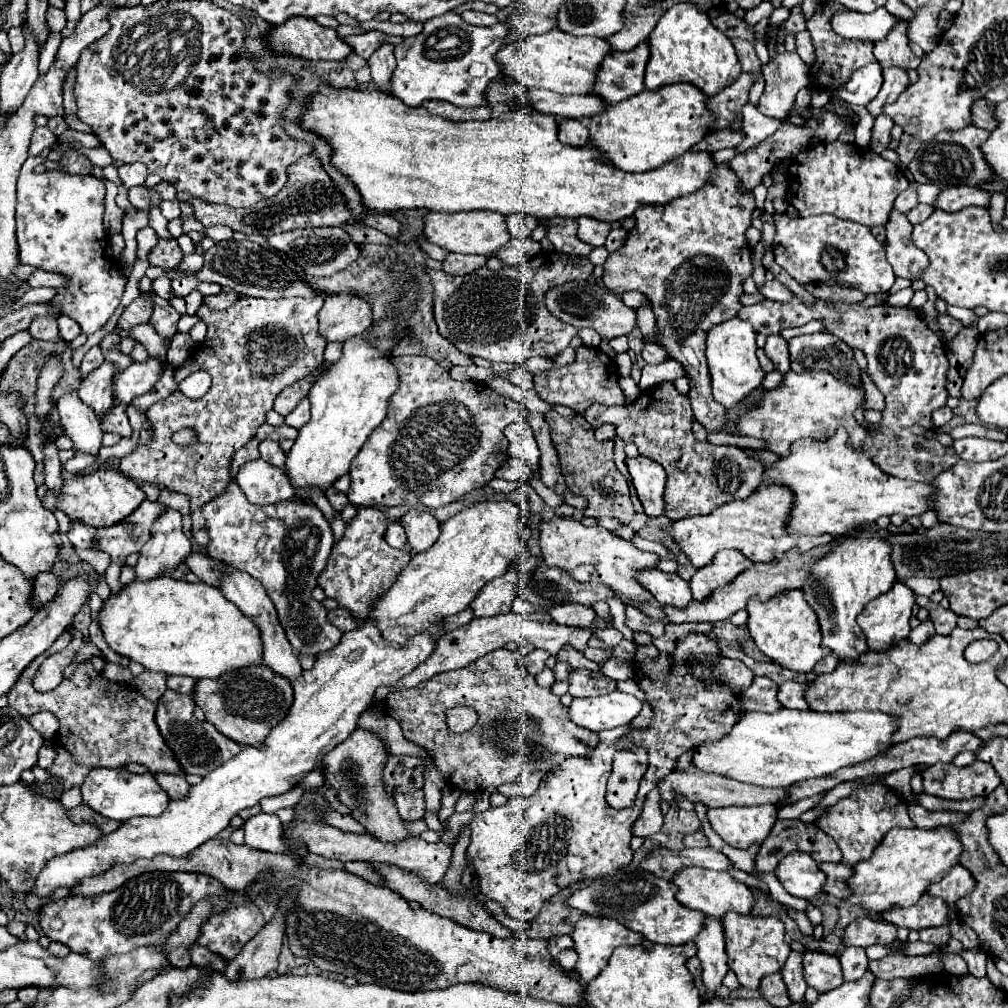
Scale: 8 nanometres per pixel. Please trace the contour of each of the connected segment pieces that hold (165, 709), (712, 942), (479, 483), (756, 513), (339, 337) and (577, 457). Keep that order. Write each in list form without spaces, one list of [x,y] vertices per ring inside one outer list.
[[[167,689],[163,693],[163,697],[157,703],[157,713],[155,713],[155,721],[161,729],[161,735],[165,739],[165,743],[169,745],[169,749],[175,753],[177,761],[181,763],[181,767],[187,773],[195,773],[195,775],[209,775],[213,769],[217,769],[219,765],[223,765],[225,761],[233,759],[235,755],[241,753],[241,745],[237,745],[235,741],[227,739],[225,735],[221,735],[211,723],[207,721],[199,721],[193,715],[195,703],[191,697],[185,697],[177,691]]]
[[[707,917],[705,929],[701,931],[701,937],[697,937],[697,957],[703,967],[703,985],[707,987],[703,1001],[709,1001],[715,997],[717,989],[723,985],[723,977],[729,971],[727,967],[727,951],[725,951],[725,937],[723,937],[723,925],[721,921],[711,921]]]
[[[425,355],[395,357],[395,367],[401,375],[401,385],[389,401],[385,421],[369,435],[351,465],[349,501],[357,507],[393,507],[393,505],[425,505],[431,509],[443,507],[461,495],[483,487],[493,479],[493,473],[511,457],[509,441],[503,429],[513,421],[525,421],[527,409],[517,401],[499,395],[495,389],[473,383],[455,381],[435,359]]]
[[[761,485],[751,497],[745,501],[731,501],[721,507],[717,507],[713,513],[705,517],[685,517],[667,527],[667,531],[673,535],[673,539],[681,545],[681,551],[689,555],[693,567],[705,567],[717,551],[721,549],[737,549],[745,557],[749,557],[753,563],[763,561],[771,563],[777,559],[777,555],[799,549],[809,551],[817,545],[827,545],[833,541],[831,535],[795,535],[787,531],[789,513],[793,511],[795,495],[787,485]]]
[[[333,291],[319,311],[319,331],[327,341],[345,341],[373,323],[369,297],[353,291]]]
[[[555,409],[545,413],[545,419],[551,425],[551,437],[553,437],[555,449],[559,451],[561,469],[563,469],[569,491],[587,499],[587,509],[585,509],[587,517],[609,515],[609,517],[617,517],[625,525],[631,523],[631,519],[635,517],[635,509],[631,503],[627,479],[619,473],[613,461],[613,443],[595,441],[593,427],[585,421],[581,413],[571,415],[565,421],[565,425],[561,425],[561,415]]]

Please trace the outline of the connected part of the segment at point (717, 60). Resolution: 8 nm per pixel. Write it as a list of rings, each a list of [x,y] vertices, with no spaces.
[[[691,1],[673,5],[661,17],[649,35],[649,47],[651,57],[645,71],[647,89],[659,89],[669,83],[693,83],[695,87],[701,87],[705,95],[713,97],[741,75],[741,65],[731,39],[713,27],[709,15]]]

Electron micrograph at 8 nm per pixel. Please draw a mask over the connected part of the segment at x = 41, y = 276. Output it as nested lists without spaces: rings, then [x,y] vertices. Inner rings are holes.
[[[35,271],[33,275],[29,275],[29,285],[31,287],[63,287],[65,283],[69,283],[69,277],[65,279],[63,275],[57,273],[49,273],[49,271]]]

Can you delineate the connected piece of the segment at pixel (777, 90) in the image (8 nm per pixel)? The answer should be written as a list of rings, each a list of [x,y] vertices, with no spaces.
[[[797,51],[777,53],[765,67],[765,93],[757,105],[763,115],[787,117],[795,105],[799,89],[809,85],[809,67]]]

